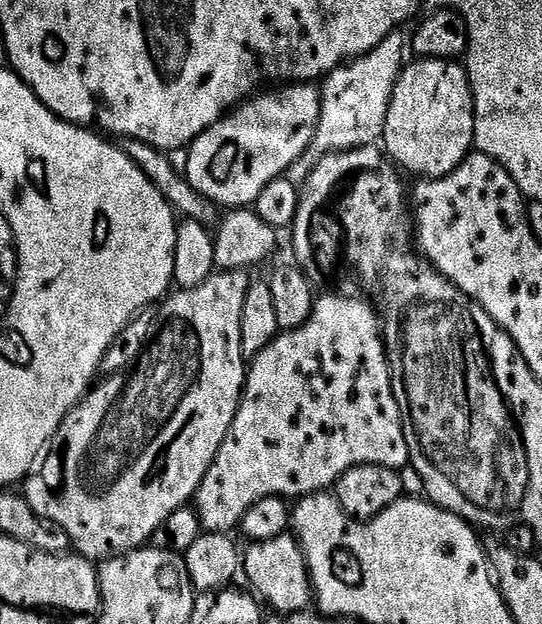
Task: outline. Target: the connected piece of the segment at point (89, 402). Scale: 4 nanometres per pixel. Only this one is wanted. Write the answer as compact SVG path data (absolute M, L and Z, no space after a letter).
M219 269L201 285L176 290L158 308L160 309L159 324L156 325L155 332L151 335L151 344L140 353L131 376L123 380L121 376L115 375L112 379L105 380L103 384L100 382L94 389L88 390L86 396L80 399L79 404L64 417L58 433L49 444L49 454L42 460L43 468L41 468L42 463L38 468L39 475L37 471L26 480L25 498L29 501L31 508L42 519L46 519L48 523L54 523L60 531L64 531L70 546L84 559L106 561L116 555L126 555L129 551L140 550L154 536L161 521L169 517L169 513L173 513L178 507L188 506L194 500L205 473L215 464L215 458L221 449L221 441L225 441L233 425L233 417L237 413L239 399L243 395L243 385L247 382L247 367L241 349L241 309L245 309L247 290L251 288L253 282L252 276L247 275L250 274L243 269L238 271Z

